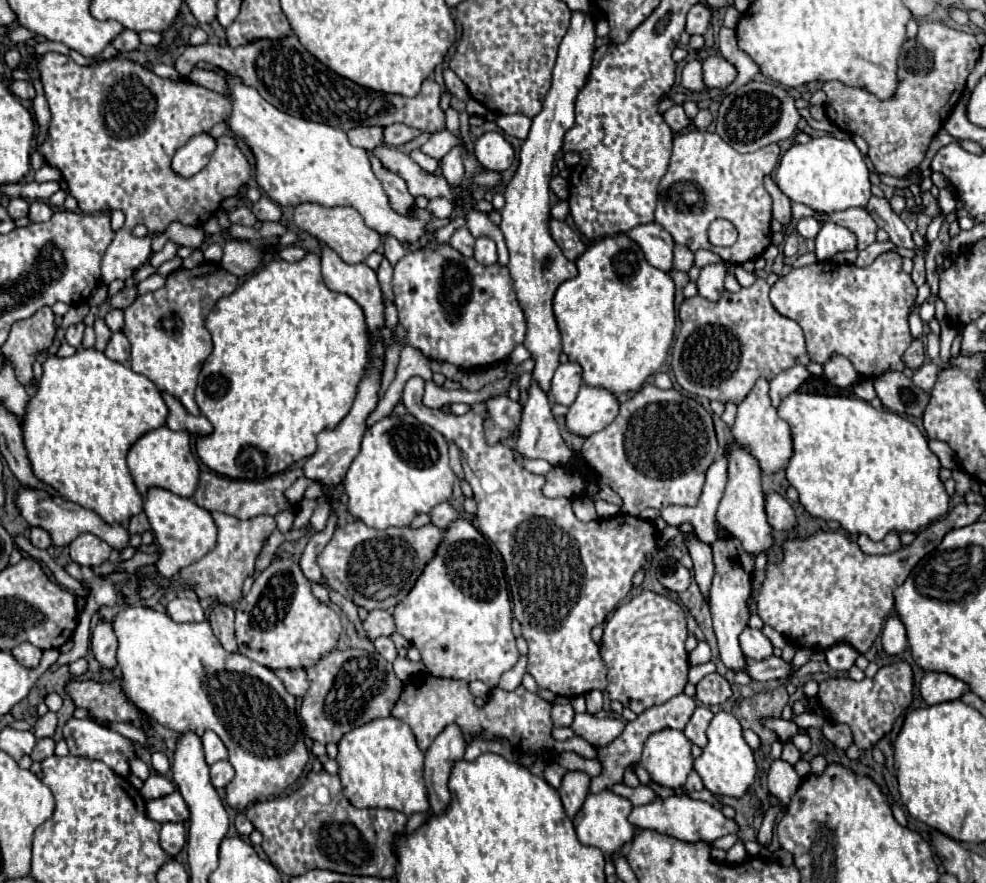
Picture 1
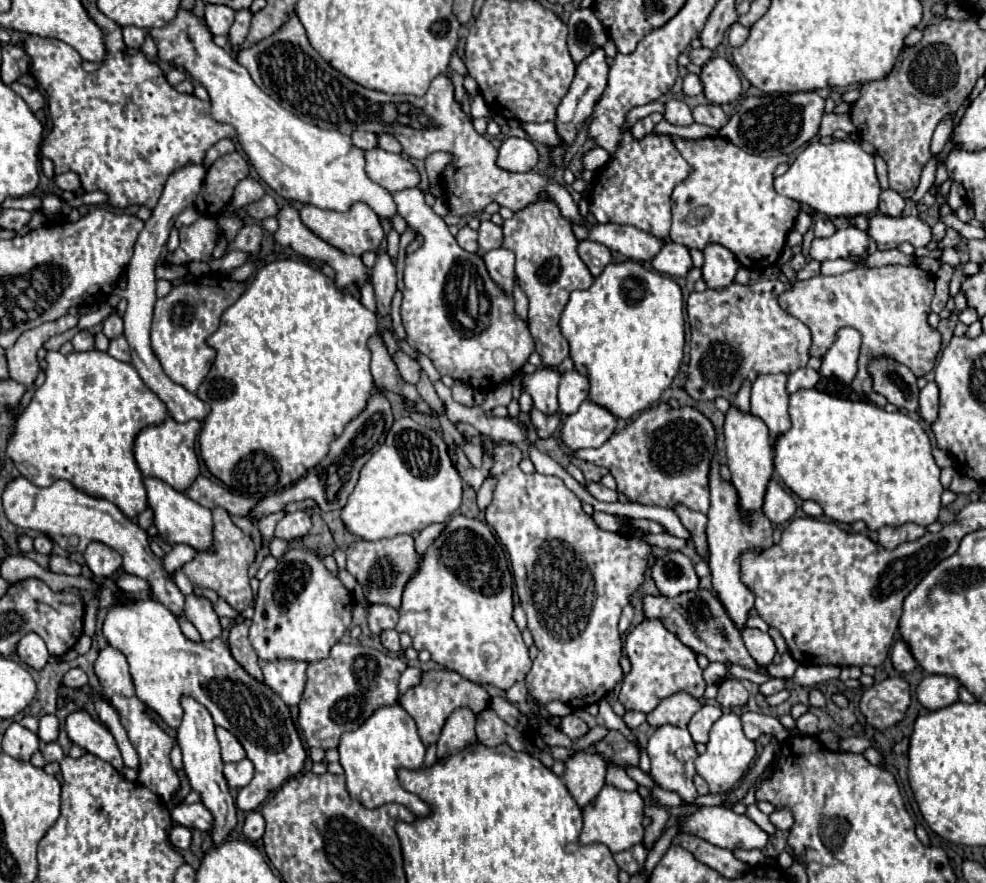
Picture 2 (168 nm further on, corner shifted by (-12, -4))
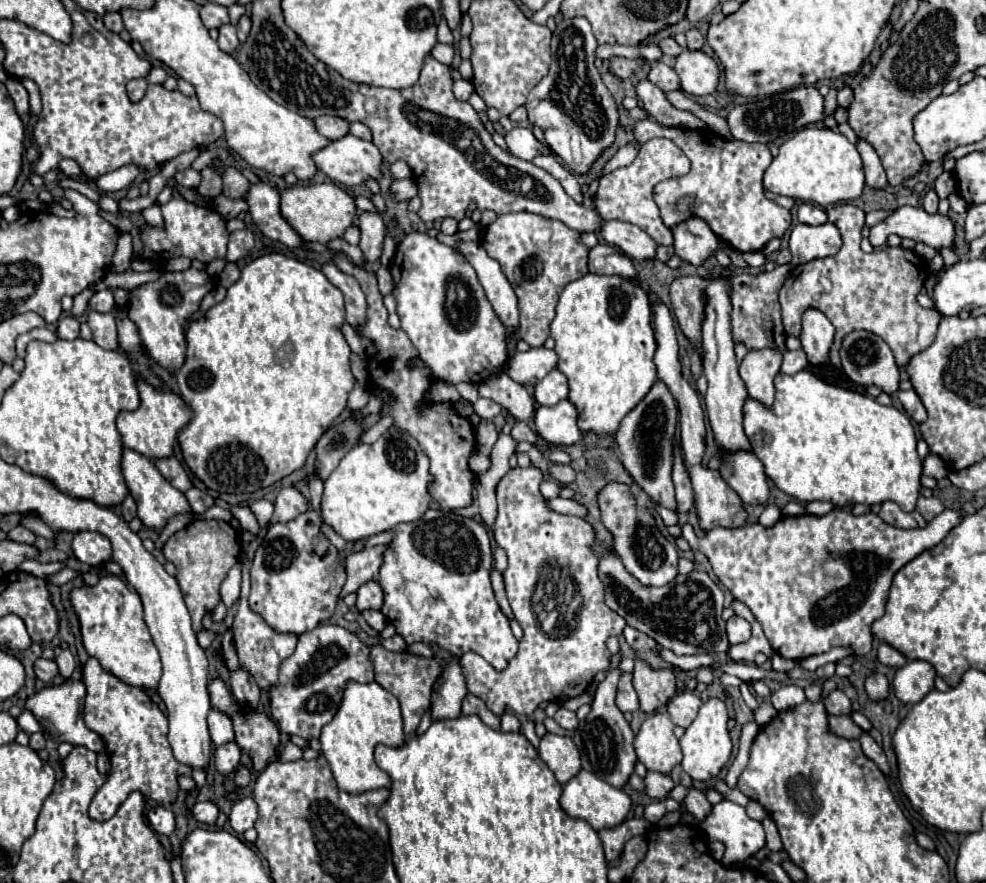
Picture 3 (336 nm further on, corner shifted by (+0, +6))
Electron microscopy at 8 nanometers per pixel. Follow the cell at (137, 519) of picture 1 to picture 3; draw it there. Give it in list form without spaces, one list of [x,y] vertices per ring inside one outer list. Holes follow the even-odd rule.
[[[127,496],[127,498],[123,500],[123,504],[121,504],[121,514],[123,514],[123,518],[125,518],[127,522],[131,522],[131,520],[137,516],[137,506],[135,506],[135,500],[133,500],[131,496]]]

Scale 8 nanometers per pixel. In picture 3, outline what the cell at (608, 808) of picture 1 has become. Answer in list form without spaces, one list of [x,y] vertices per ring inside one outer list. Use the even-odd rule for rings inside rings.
[[[579,770],[579,772],[563,786],[563,794],[561,794],[559,802],[561,802],[561,808],[563,808],[569,816],[587,820],[595,830],[619,826],[619,824],[625,820],[625,816],[627,816],[627,812],[629,812],[629,808],[631,808],[631,798],[629,798],[623,790],[619,790],[619,788],[615,788],[615,786],[599,780],[599,778],[595,778],[595,774],[591,774],[591,772],[587,772],[587,770]]]

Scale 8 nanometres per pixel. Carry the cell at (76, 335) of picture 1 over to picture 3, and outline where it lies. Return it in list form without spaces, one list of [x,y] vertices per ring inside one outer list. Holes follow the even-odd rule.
[[[63,316],[57,322],[57,336],[63,340],[75,340],[79,336],[79,322],[73,316]]]

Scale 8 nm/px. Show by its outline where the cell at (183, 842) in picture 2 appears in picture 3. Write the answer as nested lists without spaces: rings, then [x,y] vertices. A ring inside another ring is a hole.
[[[155,806],[147,812],[147,820],[149,826],[157,832],[157,834],[165,834],[169,836],[175,830],[175,816],[171,810],[163,808],[163,806]]]

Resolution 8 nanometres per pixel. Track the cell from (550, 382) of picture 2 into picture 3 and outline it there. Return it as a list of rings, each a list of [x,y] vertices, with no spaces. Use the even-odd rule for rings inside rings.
[[[541,346],[541,348],[531,348],[527,352],[517,352],[507,362],[505,370],[507,370],[507,374],[515,382],[535,386],[555,366],[557,366],[557,354],[555,354],[555,350],[549,350],[549,348]]]

